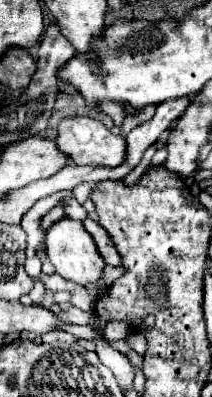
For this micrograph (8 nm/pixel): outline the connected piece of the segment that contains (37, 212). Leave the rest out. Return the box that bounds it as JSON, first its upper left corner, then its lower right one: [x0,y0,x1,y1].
[22,192,74,257]

